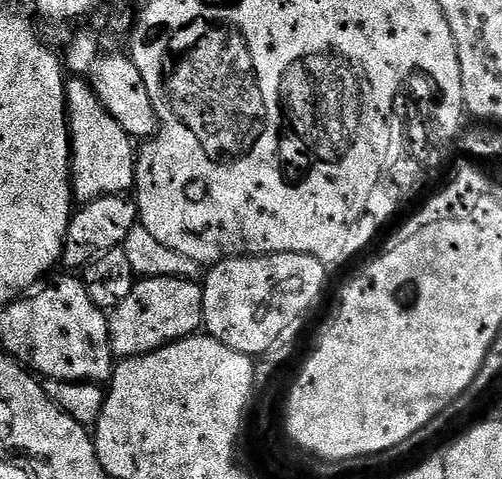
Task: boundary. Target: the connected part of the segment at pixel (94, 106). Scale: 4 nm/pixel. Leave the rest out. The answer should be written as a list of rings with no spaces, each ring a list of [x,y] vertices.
[[[68,81],[67,126],[71,129],[73,194],[80,203],[92,202],[106,194],[126,195],[134,191],[136,143],[125,132],[125,128],[113,120],[111,113],[95,94],[95,87],[90,81]]]

